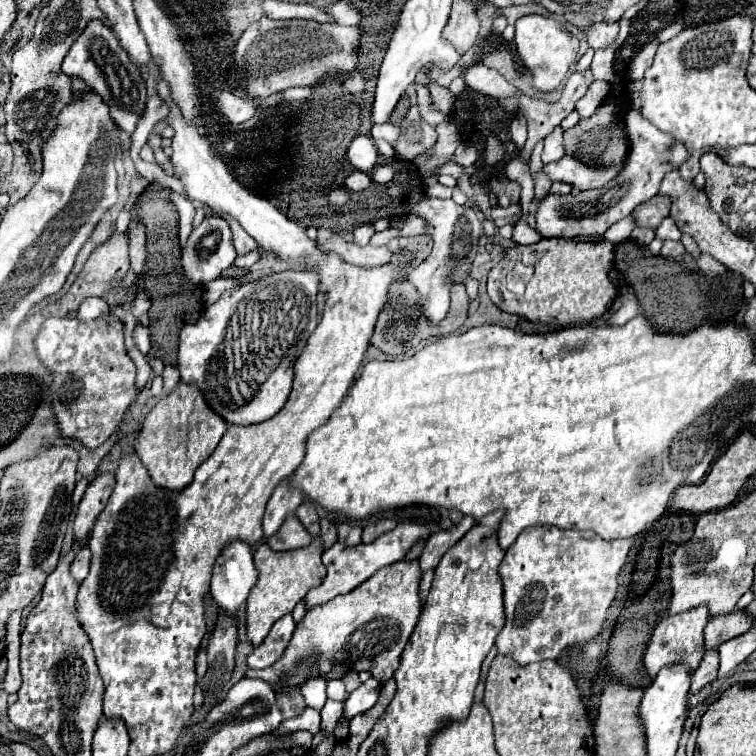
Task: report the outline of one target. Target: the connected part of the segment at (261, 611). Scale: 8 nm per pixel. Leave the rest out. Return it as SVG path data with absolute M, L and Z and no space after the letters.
M316 537L308 547L276 553L268 547L268 543L262 543L254 551L254 565L258 569L258 581L252 587L248 595L246 605L246 635L252 641L254 647L258 647L266 635L270 633L272 625L286 613L292 613L294 605L318 583L322 583L326 569L320 561L322 557L322 541Z

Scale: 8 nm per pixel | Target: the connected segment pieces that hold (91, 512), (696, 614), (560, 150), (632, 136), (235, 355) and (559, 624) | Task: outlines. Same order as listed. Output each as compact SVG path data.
M100 473L86 489L78 513L74 519L74 543L86 541L90 535L90 529L96 521L96 517L102 513L102 507L106 507L106 501L110 497L110 491L114 487L114 475L112 473Z
M698 607L698 609L692 609L692 611L678 613L678 615L662 619L656 625L656 629L652 633L652 639L650 639L650 643L646 647L646 653L644 653L644 669L648 671L648 675L656 677L660 669L674 667L678 663L688 667L690 671L694 671L698 667L698 663L702 661L702 657L704 657L702 629L706 627L708 619L710 619L710 615L708 615L706 607Z
M556 127L550 135L546 135L544 139L544 153L542 153L542 161L550 163L550 161L558 161L564 157L564 145L562 145L562 127Z
M628 105L624 113L624 129L628 137L628 155L624 169L598 191L586 191L586 193L572 191L564 197L546 195L536 209L536 221L538 221L536 229L540 235L566 237L566 239L604 235L606 229L610 229L616 221L630 215L636 205L644 203L646 199L652 199L658 193L662 175L666 171L678 169L678 163L686 159L686 149L682 147L682 143L674 143L674 139L670 139L668 133L658 131L632 105Z
M304 271L272 273L222 293L214 305L208 305L202 311L196 323L184 325L180 331L180 379L186 383L196 383L198 389L202 389L208 405L232 425L256 425L272 419L290 395L294 361L318 325L316 293L318 277Z
M530 527L500 563L506 623L496 637L500 655L512 655L518 665L560 659L566 651L584 647L600 635L606 613L618 591L618 573L634 539L604 541L592 531Z

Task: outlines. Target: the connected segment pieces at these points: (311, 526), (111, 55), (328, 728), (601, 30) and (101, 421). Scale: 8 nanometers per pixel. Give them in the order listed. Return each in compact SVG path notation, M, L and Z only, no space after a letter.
M304 501L304 503L302 503L302 507L298 507L296 517L298 517L298 519L300 519L300 523L308 529L308 533L310 533L310 535L314 535L314 537L318 535L318 531L320 531L320 517L318 517L318 513L316 513L314 503Z
M94 19L86 25L86 29L78 35L68 55L64 57L62 71L66 75L78 75L80 79L84 79L84 83L106 101L106 105L110 107L110 115L120 125L120 129L136 127L136 121L146 105L146 85L142 83L128 55L122 51L122 47L118 47L114 33L104 23Z
M327 699L321 710L321 731L326 734L332 734L338 719L340 719L343 710L343 703Z
M594 23L588 29L582 29L582 33L586 35L590 47L600 49L614 41L614 37L618 35L618 23Z
M112 315L100 317L92 323L82 323L78 319L46 319L40 333L34 339L38 357L52 371L52 405L56 411L58 427L66 437L76 437L88 449L96 449L102 445L122 423L122 415L134 399L134 381L136 381L136 365L126 355L124 349L124 323L114 319Z

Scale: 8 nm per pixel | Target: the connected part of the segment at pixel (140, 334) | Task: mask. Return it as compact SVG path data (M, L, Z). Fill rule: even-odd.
M136 325L132 339L134 339L134 345L136 345L136 349L138 349L142 355L148 355L148 351L150 351L148 327L144 327L144 325Z

